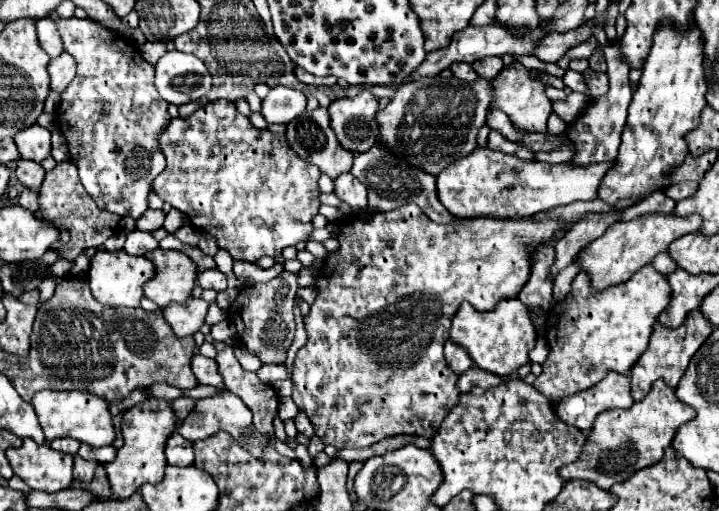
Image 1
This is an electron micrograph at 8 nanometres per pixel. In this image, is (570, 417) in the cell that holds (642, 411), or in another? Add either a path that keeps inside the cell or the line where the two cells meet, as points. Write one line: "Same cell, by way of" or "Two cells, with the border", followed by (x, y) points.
Two cells, with the border (587, 433), (589, 431), (592, 431), (596, 418), (599, 415), (607, 411), (613, 411), (615, 409), (628, 409), (631, 408), (635, 403)

